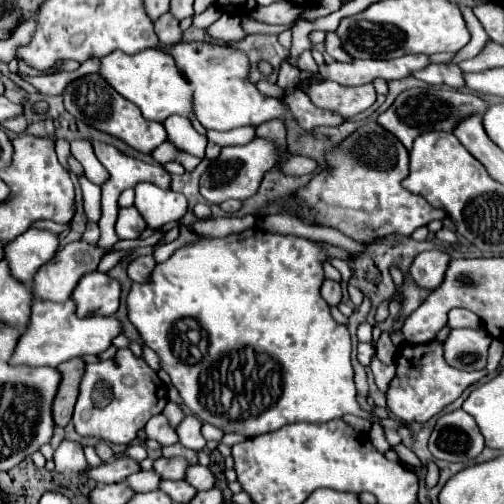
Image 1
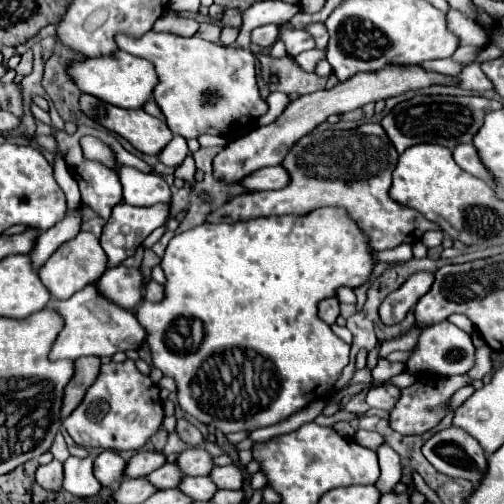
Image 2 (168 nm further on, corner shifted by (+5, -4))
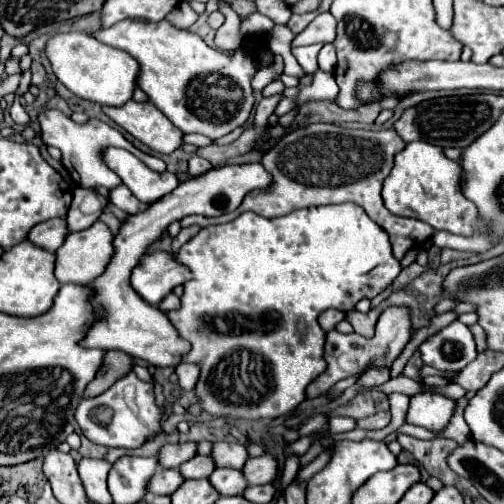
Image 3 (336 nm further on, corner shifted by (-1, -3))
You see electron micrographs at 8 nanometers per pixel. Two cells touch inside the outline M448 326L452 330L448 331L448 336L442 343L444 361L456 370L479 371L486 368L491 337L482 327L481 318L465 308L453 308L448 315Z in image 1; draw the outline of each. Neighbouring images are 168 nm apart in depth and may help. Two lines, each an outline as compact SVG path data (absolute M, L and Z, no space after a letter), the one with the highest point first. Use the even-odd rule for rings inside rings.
M453 308L448 315L448 326L451 329L469 328L479 330L479 328L482 327L482 320L477 314L470 312L470 310L466 310L465 308Z
M484 327L479 330L452 328L442 343L444 361L456 370L483 370L488 364L490 340Z

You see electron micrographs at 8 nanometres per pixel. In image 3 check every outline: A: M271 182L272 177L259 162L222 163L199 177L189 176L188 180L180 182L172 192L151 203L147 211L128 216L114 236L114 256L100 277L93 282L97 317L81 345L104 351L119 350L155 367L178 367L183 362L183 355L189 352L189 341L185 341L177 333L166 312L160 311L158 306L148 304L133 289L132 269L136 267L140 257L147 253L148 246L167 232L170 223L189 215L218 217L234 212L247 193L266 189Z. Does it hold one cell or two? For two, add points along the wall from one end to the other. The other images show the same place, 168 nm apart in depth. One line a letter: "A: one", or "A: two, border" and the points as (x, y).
A: one

